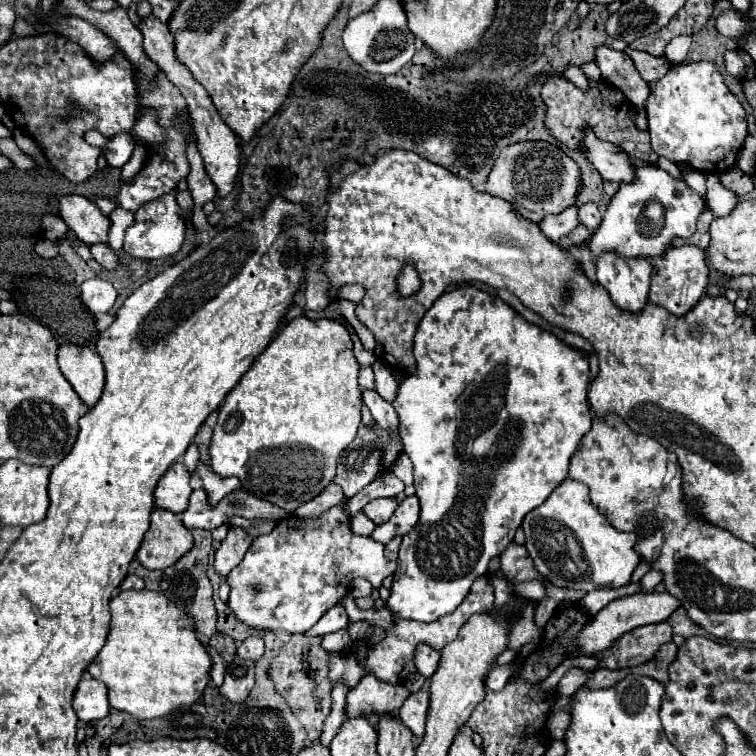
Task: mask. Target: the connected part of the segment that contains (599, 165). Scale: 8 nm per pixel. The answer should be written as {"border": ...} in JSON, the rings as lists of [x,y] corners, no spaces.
{"border":[[[587,131],[583,145],[587,149],[591,165],[601,173],[605,181],[617,181],[617,183],[635,181],[635,163],[621,147],[597,139],[591,131]]]}

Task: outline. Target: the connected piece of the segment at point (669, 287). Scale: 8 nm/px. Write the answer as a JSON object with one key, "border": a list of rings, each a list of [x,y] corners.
{"border":[[[695,245],[671,247],[665,259],[649,259],[649,263],[653,265],[651,293],[649,293],[651,303],[671,311],[673,315],[685,315],[705,295],[709,285],[709,267],[705,261],[705,253],[699,247]]]}

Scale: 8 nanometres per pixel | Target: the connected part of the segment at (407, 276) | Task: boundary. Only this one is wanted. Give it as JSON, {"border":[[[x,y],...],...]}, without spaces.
{"border":[[[407,263],[403,269],[401,269],[401,275],[397,277],[397,293],[401,297],[411,297],[413,293],[417,293],[421,287],[421,279],[415,271],[415,267],[411,263]]]}

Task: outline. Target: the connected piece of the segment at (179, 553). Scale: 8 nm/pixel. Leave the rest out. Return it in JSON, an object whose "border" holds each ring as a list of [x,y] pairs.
{"border":[[[153,509],[151,527],[145,533],[143,545],[137,551],[137,559],[147,569],[165,569],[177,563],[193,549],[193,535],[183,525],[179,515]]]}

